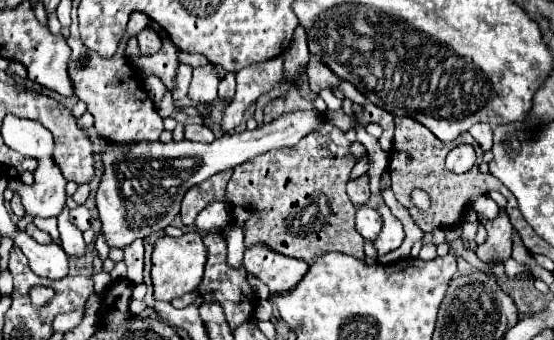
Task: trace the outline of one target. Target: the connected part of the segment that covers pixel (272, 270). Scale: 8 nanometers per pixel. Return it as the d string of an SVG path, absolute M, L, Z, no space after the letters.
M261 243L245 249L243 265L251 275L263 281L271 293L293 289L309 269L305 261L281 257L281 253L273 253L273 249Z

